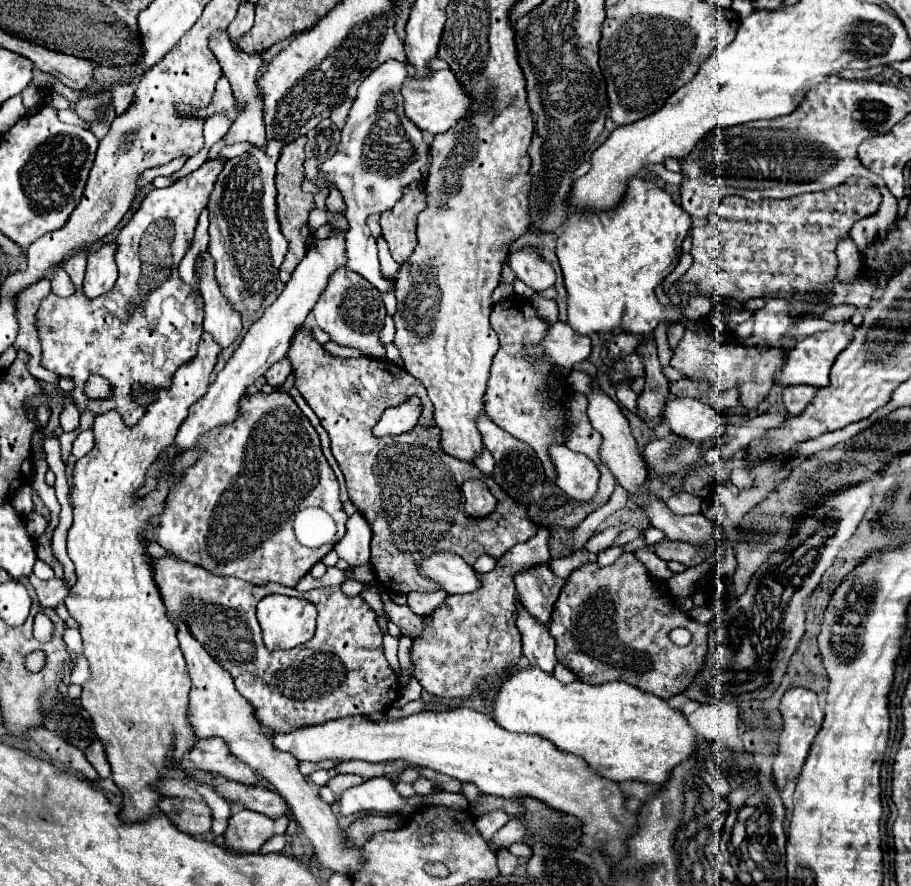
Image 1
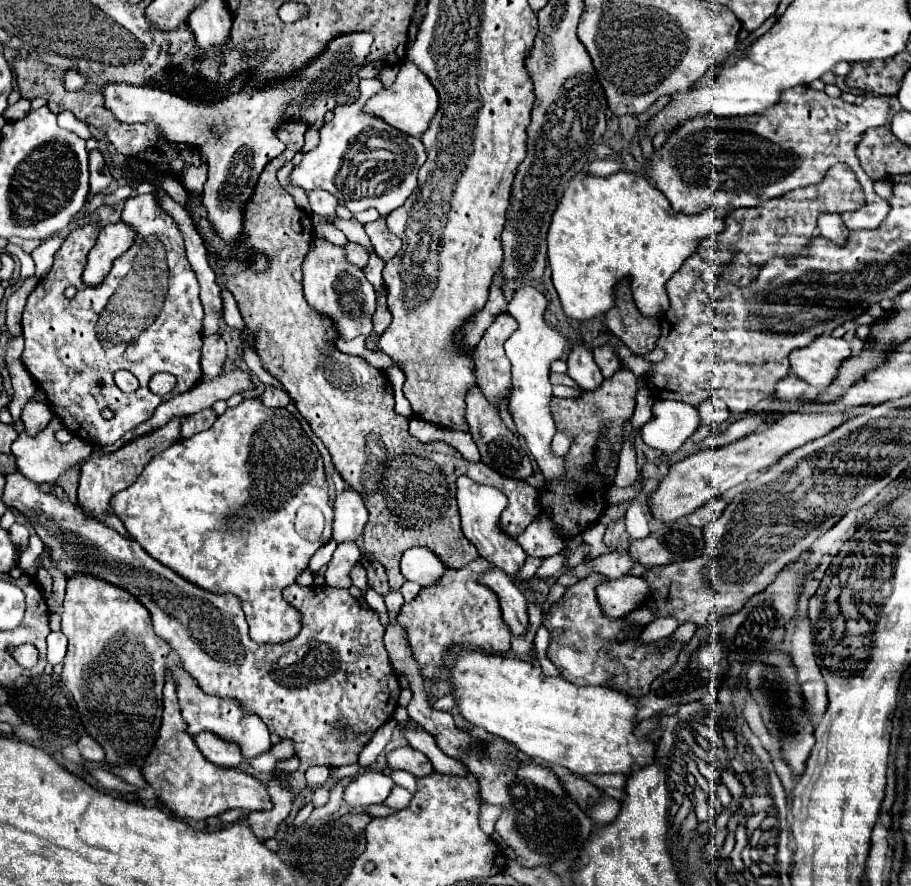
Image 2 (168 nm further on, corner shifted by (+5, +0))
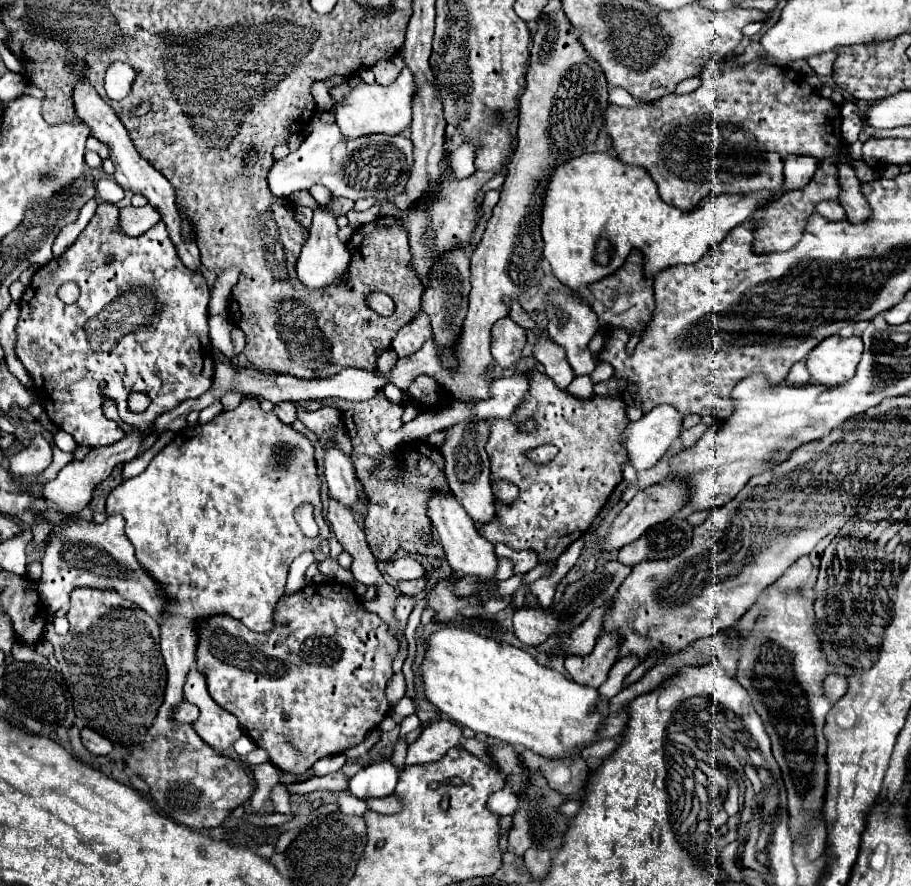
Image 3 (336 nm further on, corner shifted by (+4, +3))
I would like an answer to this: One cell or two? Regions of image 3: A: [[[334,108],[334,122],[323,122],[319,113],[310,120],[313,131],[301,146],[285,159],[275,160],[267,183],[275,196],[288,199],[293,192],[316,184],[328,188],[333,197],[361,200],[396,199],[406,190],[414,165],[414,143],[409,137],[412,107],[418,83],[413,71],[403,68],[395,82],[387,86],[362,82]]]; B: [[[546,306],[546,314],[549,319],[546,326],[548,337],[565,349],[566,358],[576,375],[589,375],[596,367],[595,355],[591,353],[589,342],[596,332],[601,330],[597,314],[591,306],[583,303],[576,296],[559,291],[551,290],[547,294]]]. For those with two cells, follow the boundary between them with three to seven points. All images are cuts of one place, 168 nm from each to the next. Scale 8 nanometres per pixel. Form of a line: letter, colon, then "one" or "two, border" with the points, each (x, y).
A: two, border (334, 122), (346, 137), (352, 138), (379, 132), (408, 134)
B: one

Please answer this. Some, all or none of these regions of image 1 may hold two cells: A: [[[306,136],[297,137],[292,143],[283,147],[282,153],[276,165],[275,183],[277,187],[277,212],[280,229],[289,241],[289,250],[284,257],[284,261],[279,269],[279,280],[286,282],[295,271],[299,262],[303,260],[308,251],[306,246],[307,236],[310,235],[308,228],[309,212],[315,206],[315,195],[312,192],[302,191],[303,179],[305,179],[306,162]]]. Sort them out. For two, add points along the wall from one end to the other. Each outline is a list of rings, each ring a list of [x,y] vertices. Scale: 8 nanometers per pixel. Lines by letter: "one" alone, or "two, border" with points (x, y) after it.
A: one

